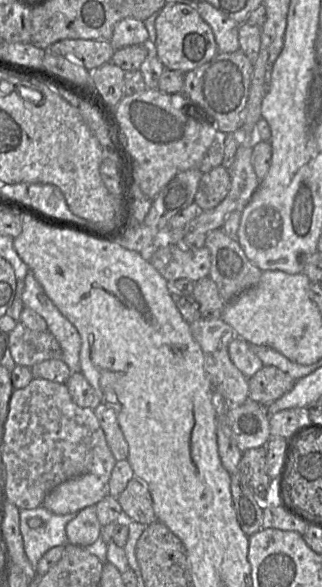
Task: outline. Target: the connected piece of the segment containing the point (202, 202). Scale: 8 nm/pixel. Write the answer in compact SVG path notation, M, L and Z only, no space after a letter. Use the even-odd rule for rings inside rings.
M219 166L202 173L194 203L202 211L217 207L227 196L231 185L229 169Z

